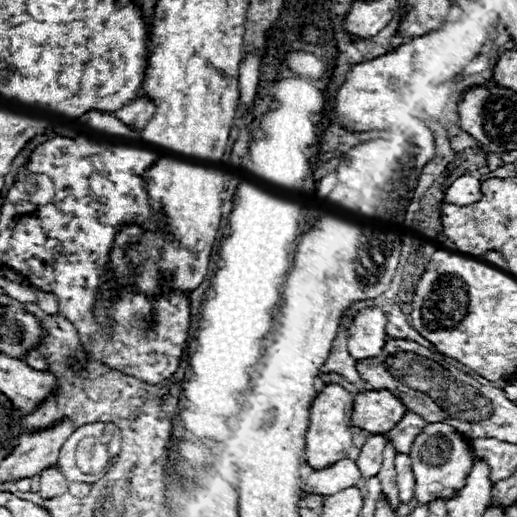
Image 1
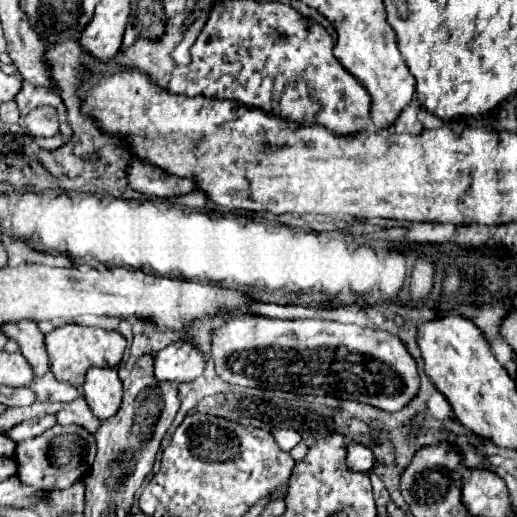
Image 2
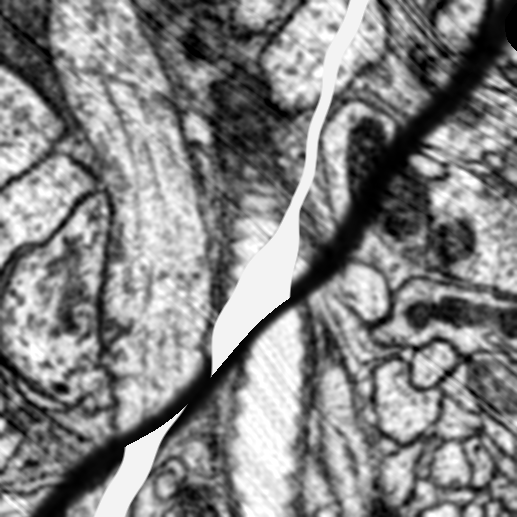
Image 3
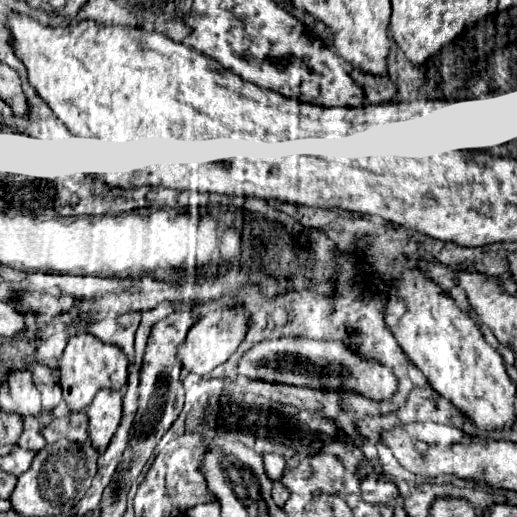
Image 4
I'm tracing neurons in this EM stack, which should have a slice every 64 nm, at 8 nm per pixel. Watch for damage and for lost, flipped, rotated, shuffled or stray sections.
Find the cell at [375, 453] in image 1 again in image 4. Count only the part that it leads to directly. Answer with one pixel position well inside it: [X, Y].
[33, 436]

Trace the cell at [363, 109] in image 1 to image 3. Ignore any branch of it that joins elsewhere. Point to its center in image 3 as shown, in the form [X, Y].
[303, 58]

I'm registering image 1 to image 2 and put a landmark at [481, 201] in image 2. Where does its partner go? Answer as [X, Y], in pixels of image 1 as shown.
[222, 46]

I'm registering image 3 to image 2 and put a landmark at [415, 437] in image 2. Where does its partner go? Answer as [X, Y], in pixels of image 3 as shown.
[421, 98]

